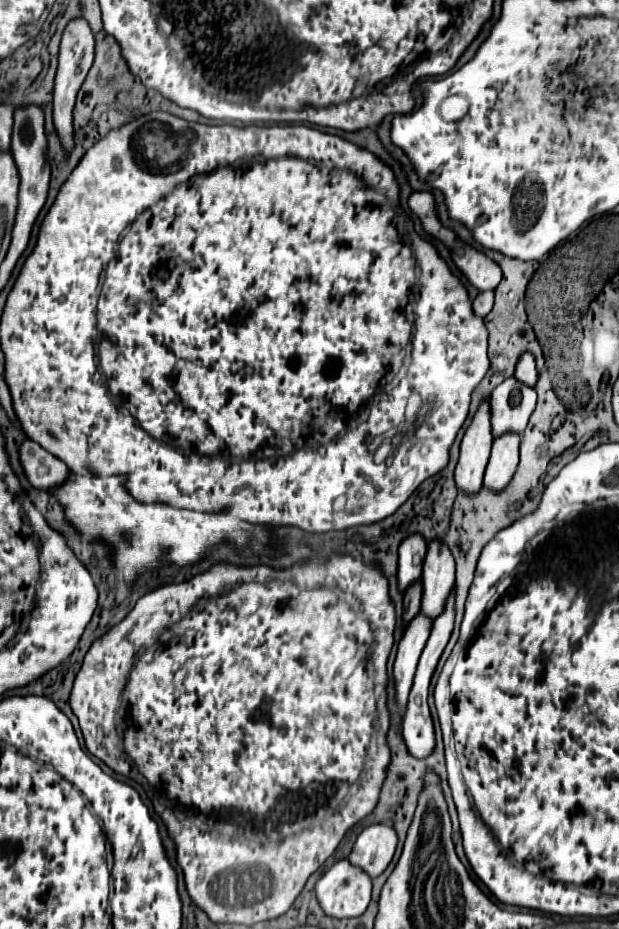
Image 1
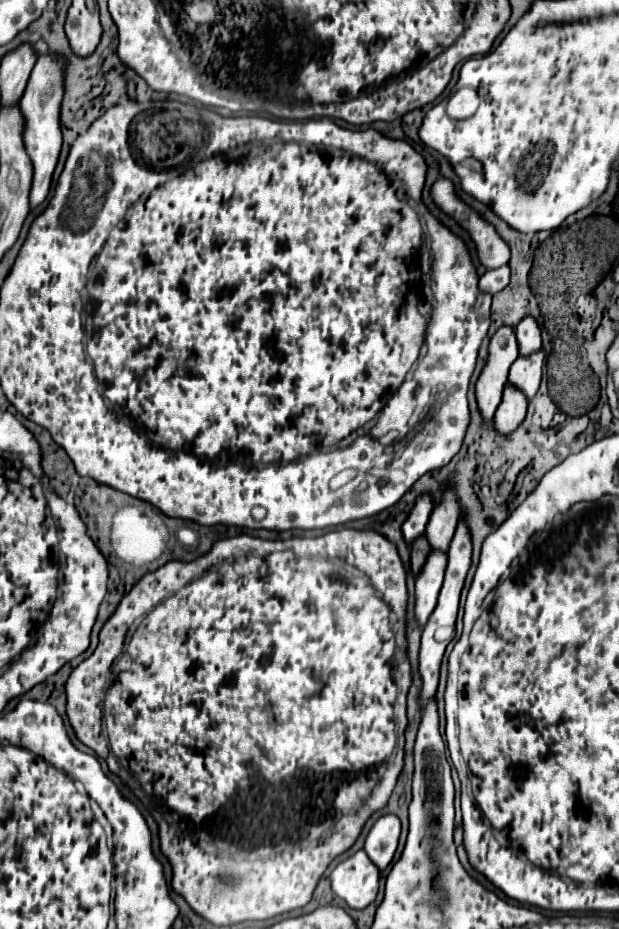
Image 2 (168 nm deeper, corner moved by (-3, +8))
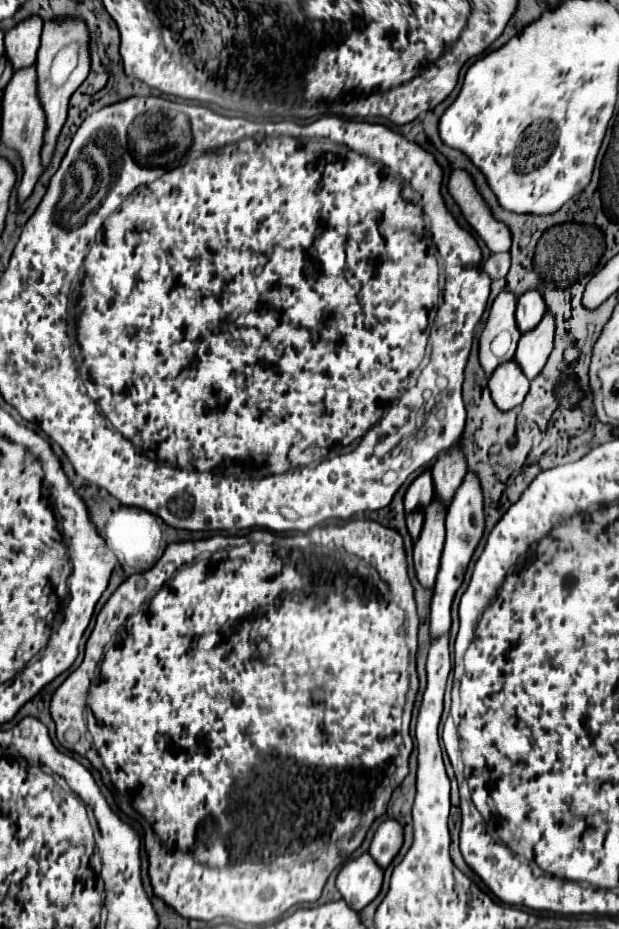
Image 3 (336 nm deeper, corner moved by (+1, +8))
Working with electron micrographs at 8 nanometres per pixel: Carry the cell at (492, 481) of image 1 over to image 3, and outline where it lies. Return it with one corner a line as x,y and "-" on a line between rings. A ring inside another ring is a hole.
512,360
510,364
500,364
488,382
492,400
502,412
510,412
520,406
528,394
528,386
530,382
524,378
524,374
520,374
520,368
516,368

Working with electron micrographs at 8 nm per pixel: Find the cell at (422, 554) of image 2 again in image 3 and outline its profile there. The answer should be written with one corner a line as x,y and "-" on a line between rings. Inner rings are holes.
412,512
406,516
406,524
408,524
408,532
412,542
416,542
420,538
422,532
422,524
424,524
424,512

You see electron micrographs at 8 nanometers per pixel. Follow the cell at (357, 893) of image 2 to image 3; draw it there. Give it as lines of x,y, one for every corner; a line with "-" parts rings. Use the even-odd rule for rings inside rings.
362,854
348,860
336,878
336,888
352,910
360,912
368,906
382,888
382,868
372,860
370,854

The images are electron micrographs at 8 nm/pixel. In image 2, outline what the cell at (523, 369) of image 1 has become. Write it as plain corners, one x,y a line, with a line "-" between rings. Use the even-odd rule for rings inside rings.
524,316
520,320
520,324
516,326
516,338
518,338
518,346
520,346
522,356
528,356
542,346
540,334
542,334
542,330
540,330
534,316

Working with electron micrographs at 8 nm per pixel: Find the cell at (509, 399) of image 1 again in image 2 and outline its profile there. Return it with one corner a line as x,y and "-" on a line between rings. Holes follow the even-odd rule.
542,348
540,352
534,352
532,356
518,356
510,368
508,382
516,384
528,398
532,398
542,380
544,360
546,360
546,354

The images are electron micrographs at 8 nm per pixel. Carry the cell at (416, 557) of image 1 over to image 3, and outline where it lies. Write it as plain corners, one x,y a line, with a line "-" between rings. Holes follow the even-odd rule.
430,470
420,474
408,488
406,496
404,496
404,508
406,508
406,514
412,514
412,512
418,512
418,510
424,510
430,502
432,502
432,476
430,476

